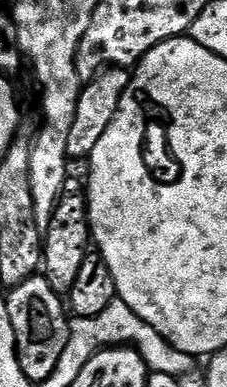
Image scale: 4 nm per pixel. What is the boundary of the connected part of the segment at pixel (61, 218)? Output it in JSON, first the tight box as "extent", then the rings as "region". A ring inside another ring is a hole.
{"extent":[43,176,91,296],"region":[[[73,176],[66,177],[61,198],[49,221],[49,227],[43,231],[43,276],[51,284],[55,293],[65,296],[83,268],[83,260],[91,252],[89,233],[89,204],[84,183]]]}

